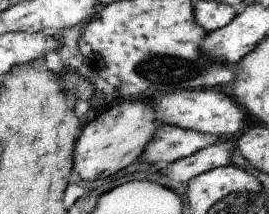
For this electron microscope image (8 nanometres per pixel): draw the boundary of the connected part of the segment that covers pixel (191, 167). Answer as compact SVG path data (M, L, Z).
M215 142L215 144L207 146L207 148L201 148L201 150L193 152L191 156L181 158L181 160L169 164L169 166L165 168L165 178L171 180L171 182L189 182L191 178L195 178L195 176L199 176L199 174L205 174L205 172L209 172L209 170L213 170L213 168L231 166L231 152L233 152L233 148L237 148L237 146L233 146L231 142L223 142L223 144L221 144L221 142Z

